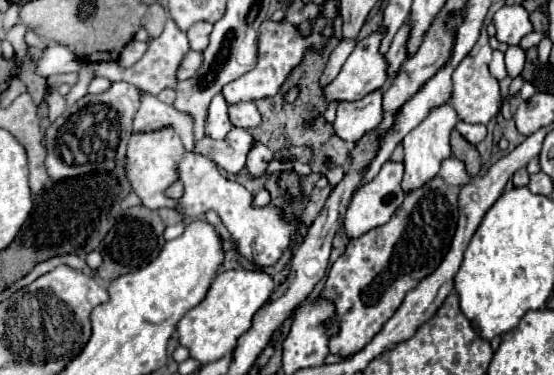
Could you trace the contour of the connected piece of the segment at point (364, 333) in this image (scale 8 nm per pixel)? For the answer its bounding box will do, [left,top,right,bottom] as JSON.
[321,157,471,357]

